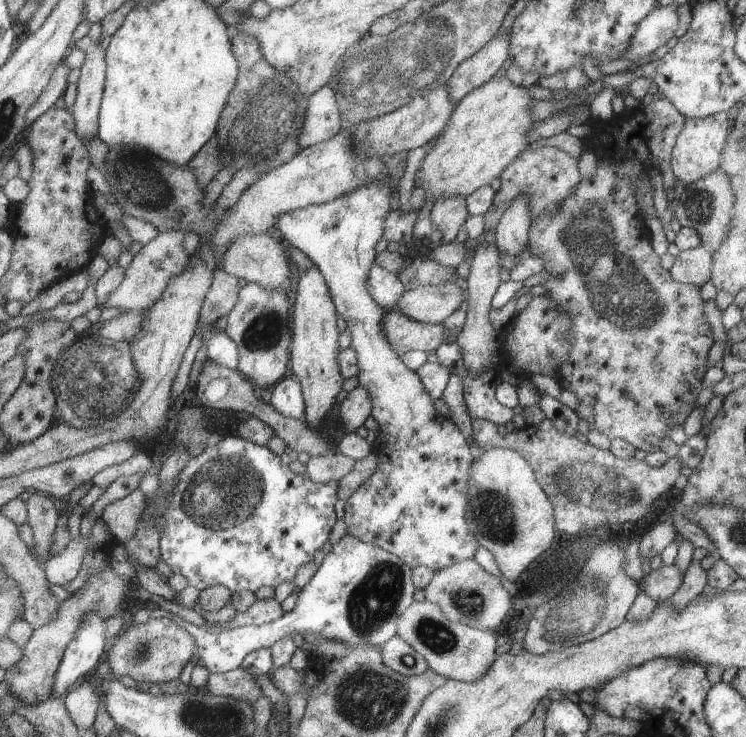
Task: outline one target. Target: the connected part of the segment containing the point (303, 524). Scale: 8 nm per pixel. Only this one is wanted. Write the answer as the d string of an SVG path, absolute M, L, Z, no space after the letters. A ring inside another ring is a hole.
M225 435L222 440L215 446L206 447L202 454L192 457L184 468L178 473L178 482L172 487L172 490L165 491L165 488L159 486L151 498L145 496L145 507L142 521L155 526L162 535L159 542L159 549L162 551L161 559L170 566L173 574L180 574L187 580L190 587L194 587L199 591L203 591L211 586L222 585L229 588L233 593L240 590L250 590L256 592L262 586L272 586L276 588L280 584L292 583L296 572L300 566L304 566L306 562L310 562L316 554L316 550L320 550L330 536L330 530L336 522L334 516L334 504L336 504L336 490L338 490L338 480L325 483L315 483L308 474L294 474L288 466L284 466L280 462L280 458L276 454L272 454L266 446L250 442L248 439L237 436ZM159 517L165 521L165 525L158 522Z

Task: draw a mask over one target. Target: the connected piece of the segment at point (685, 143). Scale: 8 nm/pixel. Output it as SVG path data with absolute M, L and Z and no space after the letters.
M727 111L706 118L687 118L683 132L679 134L671 152L670 164L676 179L686 186L716 172L721 166L728 132L730 132L730 120Z

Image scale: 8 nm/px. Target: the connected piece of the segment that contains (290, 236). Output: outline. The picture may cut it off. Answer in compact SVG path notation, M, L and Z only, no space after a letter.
M380 177L334 200L280 215L276 230L288 244L304 252L326 279L335 309L347 322L347 329L352 335L350 348L356 351L358 357L357 379L371 396L371 415L378 422L378 438L374 444L378 457L376 472L345 501L346 534L398 556L408 568L428 566L436 572L454 563L474 559L480 546L479 540L470 532L465 515L469 476L477 456L472 454L472 444L468 444L460 427L440 414L440 406L436 406L436 399L423 385L417 371L408 367L391 347L383 333L386 310L367 289L367 278L378 256L374 247L384 237L386 220L393 210L392 200L393 188L389 178Z

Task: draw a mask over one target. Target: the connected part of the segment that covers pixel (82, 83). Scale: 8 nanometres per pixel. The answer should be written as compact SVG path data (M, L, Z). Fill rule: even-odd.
M88 35L74 41L74 47L85 52L85 61L80 68L76 100L71 109L76 119L76 134L88 144L98 137L99 108L105 85L105 51Z

